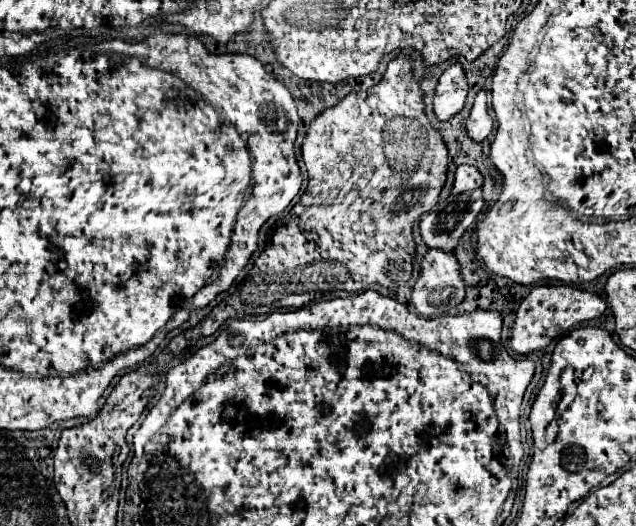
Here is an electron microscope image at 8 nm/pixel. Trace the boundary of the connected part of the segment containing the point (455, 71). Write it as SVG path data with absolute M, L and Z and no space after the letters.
M454 63L442 73L436 85L434 103L432 103L436 117L440 121L452 119L456 113L462 111L466 103L466 95L468 95L468 83L466 83L464 71L458 63Z

